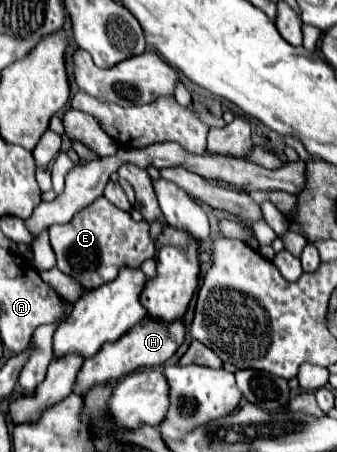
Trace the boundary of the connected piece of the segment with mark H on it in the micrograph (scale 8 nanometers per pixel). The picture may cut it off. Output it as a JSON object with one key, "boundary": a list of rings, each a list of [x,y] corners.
{"boundary":[[[148,317],[138,327],[134,327],[134,331],[130,331],[130,335],[124,335],[122,339],[118,339],[118,343],[114,343],[114,347],[106,347],[106,351],[102,351],[102,355],[84,361],[84,365],[78,373],[78,379],[74,383],[74,393],[84,397],[88,393],[88,389],[92,389],[96,385],[104,385],[112,379],[122,379],[130,371],[164,365],[176,353],[176,349],[182,345],[182,341],[184,341],[182,319],[164,323],[164,321],[154,321]]]}

